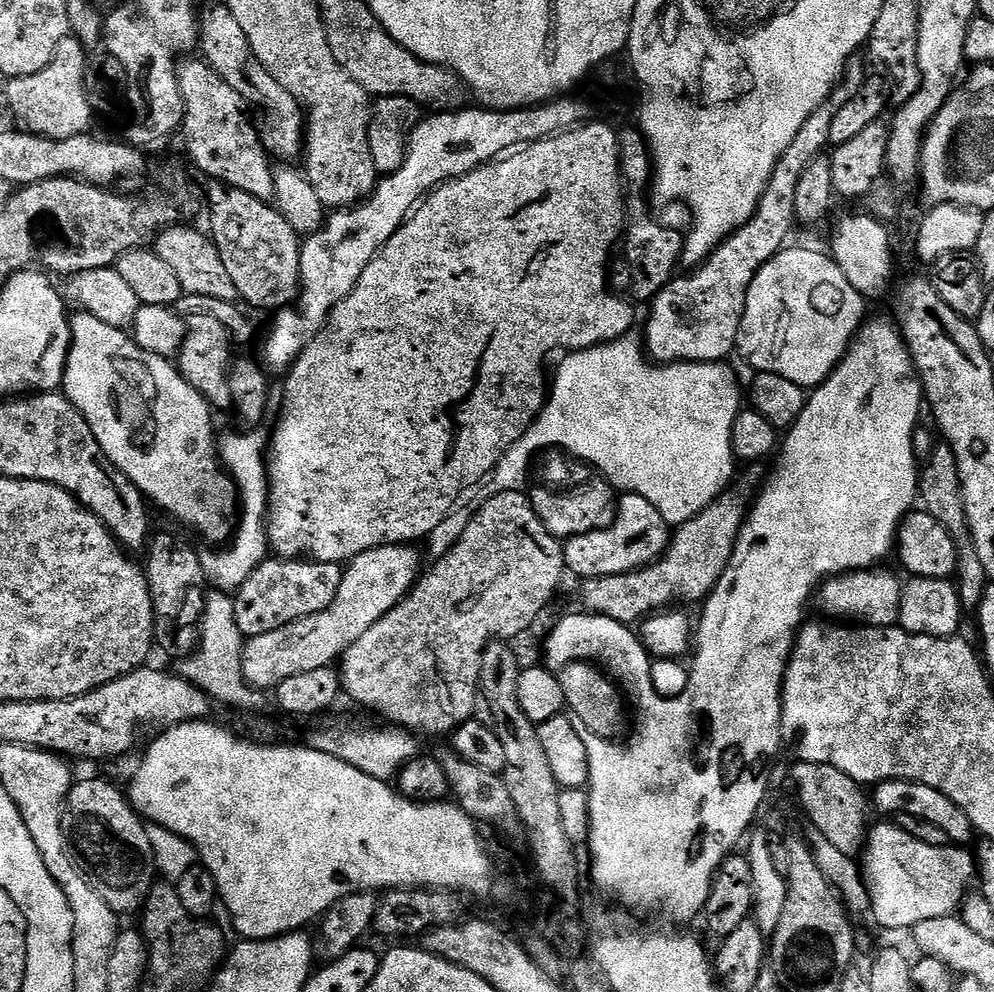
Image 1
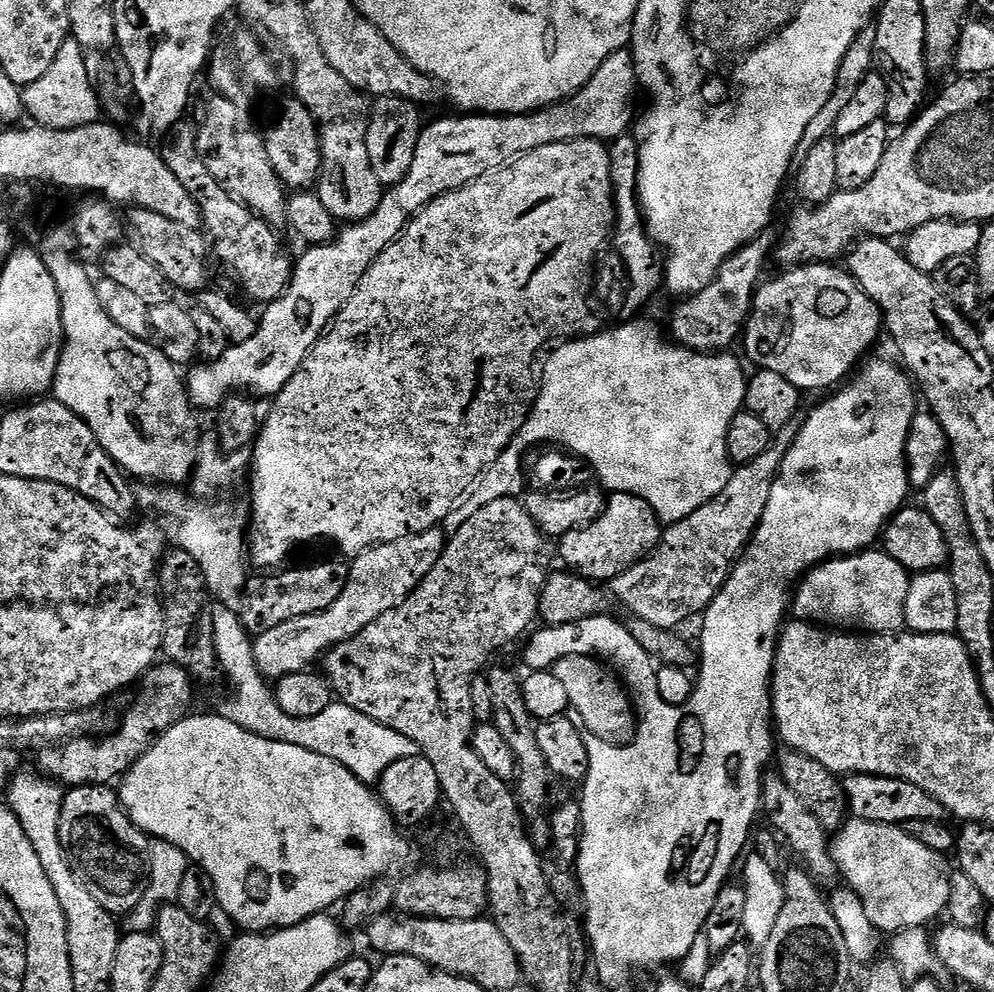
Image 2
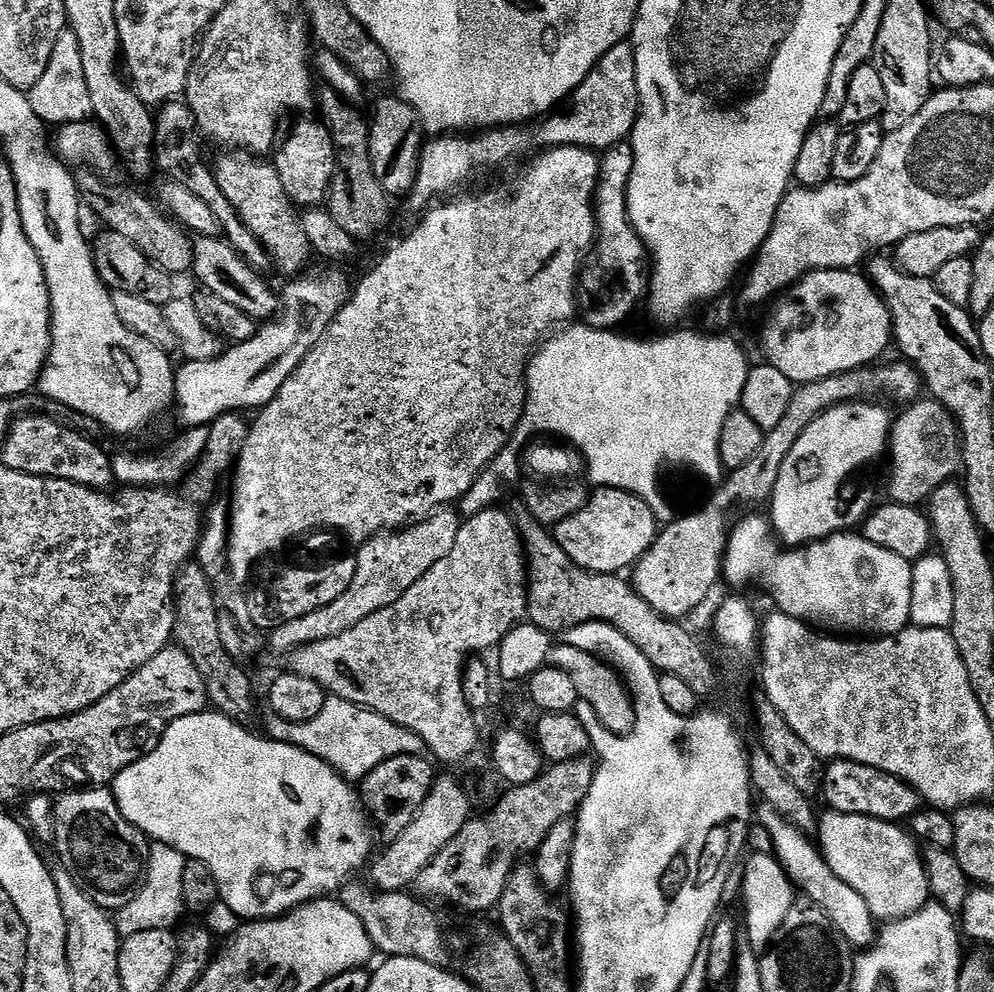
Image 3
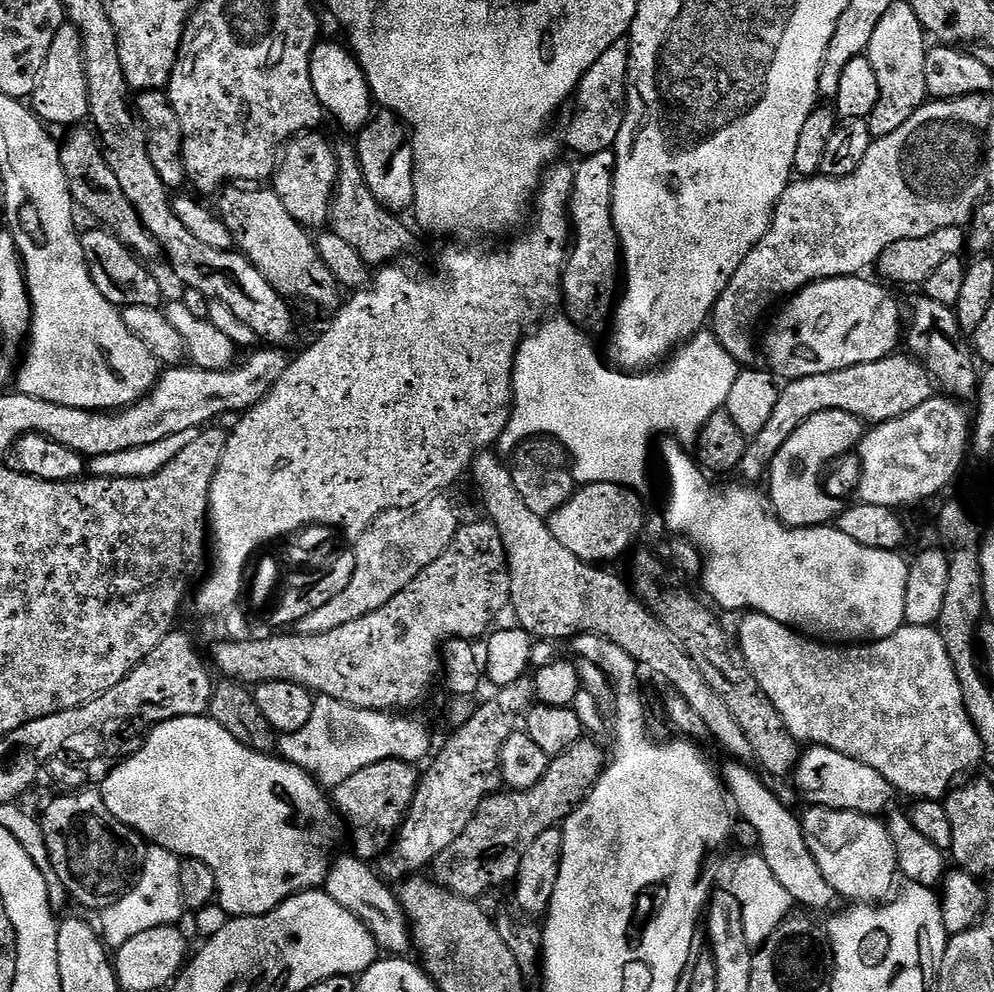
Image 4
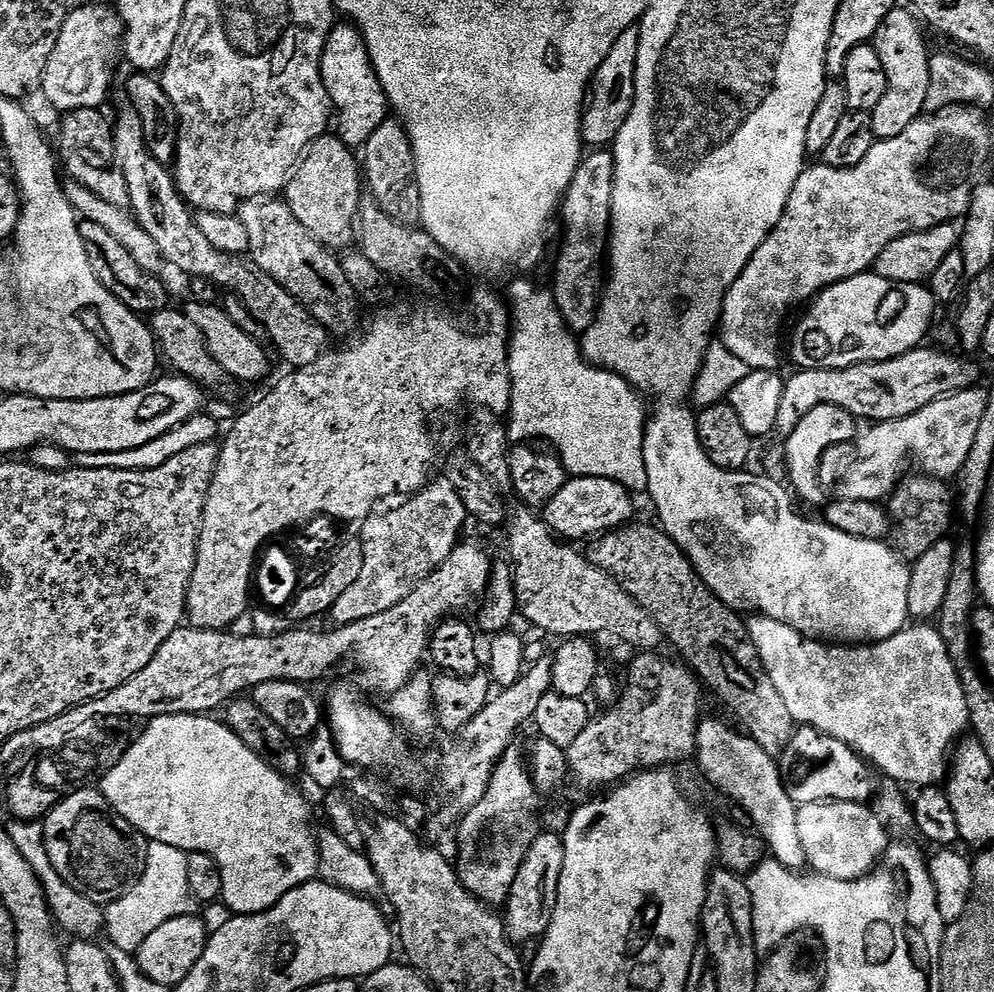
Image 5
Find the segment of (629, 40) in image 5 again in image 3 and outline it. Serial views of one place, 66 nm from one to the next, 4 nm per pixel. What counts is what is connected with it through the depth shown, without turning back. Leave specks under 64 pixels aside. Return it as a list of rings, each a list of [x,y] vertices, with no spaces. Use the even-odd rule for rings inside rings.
[[[625,42],[614,46],[614,50],[610,50],[597,62],[562,110],[523,124],[506,124],[475,134],[445,134],[429,139],[420,153],[418,174],[406,203],[417,214],[423,213],[435,201],[432,200],[435,196],[447,197],[452,194],[447,192],[466,183],[475,172],[483,168],[500,168],[519,156],[531,157],[550,148],[613,148],[615,144],[625,143],[631,137],[632,127],[636,125],[639,115],[636,59],[631,43]]]

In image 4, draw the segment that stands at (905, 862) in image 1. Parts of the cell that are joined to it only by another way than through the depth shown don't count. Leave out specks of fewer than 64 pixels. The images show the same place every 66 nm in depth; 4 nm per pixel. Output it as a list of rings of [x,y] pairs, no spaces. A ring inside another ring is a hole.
[[[833,808],[807,809],[809,812],[802,816],[804,832],[808,839],[809,848],[817,858],[825,878],[836,888],[841,897],[853,896],[856,902],[884,902],[893,895],[892,887],[898,877],[897,852],[894,842],[888,833],[888,825],[883,819],[874,816],[863,816],[857,812],[834,810]]]

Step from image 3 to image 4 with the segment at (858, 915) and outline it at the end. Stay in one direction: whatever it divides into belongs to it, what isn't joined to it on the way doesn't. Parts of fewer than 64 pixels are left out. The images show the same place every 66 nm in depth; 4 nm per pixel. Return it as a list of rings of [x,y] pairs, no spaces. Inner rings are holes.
[[[736,760],[730,762],[732,763],[722,770],[722,779],[732,795],[732,800],[736,804],[737,813],[741,816],[741,819],[743,821],[746,819],[759,833],[758,838],[763,848],[760,850],[760,854],[764,857],[767,865],[770,866],[770,870],[774,871],[774,876],[786,888],[795,903],[799,905],[802,903],[810,908],[818,908],[820,910],[832,907],[836,900],[838,901],[837,890],[822,874],[821,868],[817,864],[817,858],[809,848],[803,821],[798,816],[795,816],[752,769],[742,765],[745,763]]]

